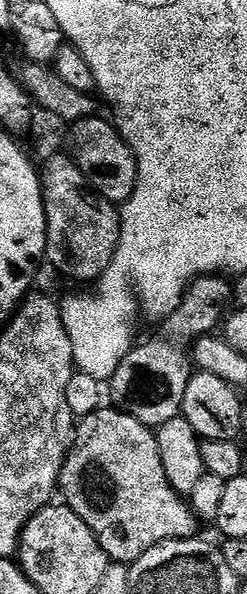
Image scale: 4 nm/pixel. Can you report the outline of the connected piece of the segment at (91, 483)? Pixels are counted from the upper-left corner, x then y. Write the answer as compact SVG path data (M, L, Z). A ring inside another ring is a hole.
M106 407L82 418L75 431L75 441L67 452L61 467L58 492L63 493L67 505L76 513L78 520L88 525L93 535L115 563L130 563L141 559L145 551L166 541L176 541L196 536L195 528L201 525L195 510L185 500L184 494L176 491L169 483L167 469L161 463L158 436L152 426L142 425L133 415L122 413L120 409Z

